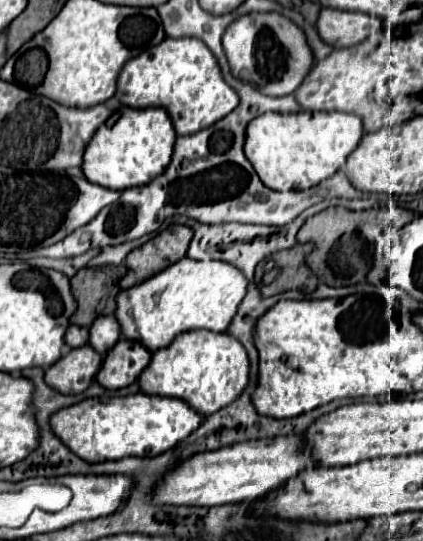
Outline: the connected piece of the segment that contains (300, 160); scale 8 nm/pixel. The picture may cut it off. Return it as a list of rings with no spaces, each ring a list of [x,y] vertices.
[[[264,113],[246,127],[244,155],[266,187],[274,191],[302,191],[334,175],[356,149],[362,135],[362,119],[354,113]]]

